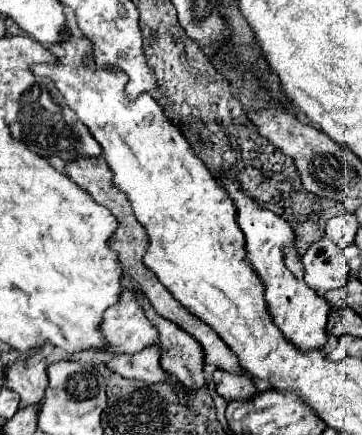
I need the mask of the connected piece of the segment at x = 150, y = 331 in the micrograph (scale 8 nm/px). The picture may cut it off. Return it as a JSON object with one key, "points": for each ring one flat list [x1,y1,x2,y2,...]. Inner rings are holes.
{"points":[[125,290,119,304,105,312,101,332,109,340,109,352,117,354,135,354,159,340,155,326,145,316,133,290]]}

